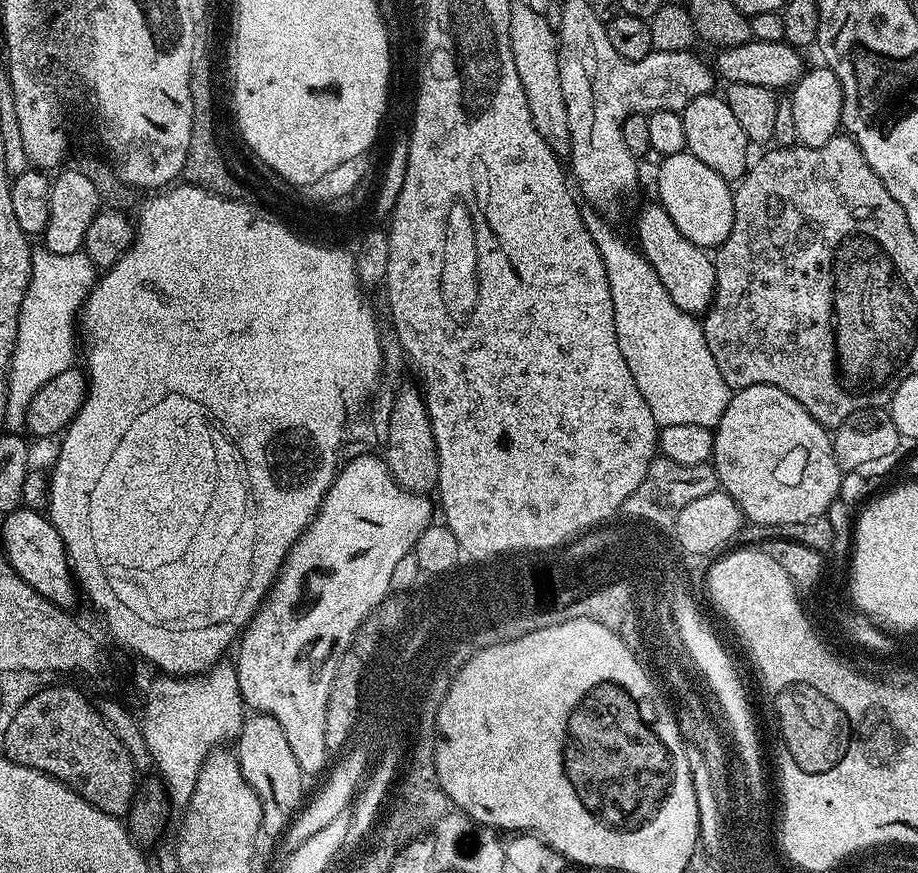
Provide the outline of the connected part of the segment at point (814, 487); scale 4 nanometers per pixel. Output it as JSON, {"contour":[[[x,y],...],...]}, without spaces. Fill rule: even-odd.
{"contour":[[[750,386],[741,388],[726,406],[712,438],[712,459],[719,487],[756,524],[801,524],[825,515],[836,500],[842,473],[832,449],[829,429],[818,423],[790,394],[778,390],[778,386]]]}

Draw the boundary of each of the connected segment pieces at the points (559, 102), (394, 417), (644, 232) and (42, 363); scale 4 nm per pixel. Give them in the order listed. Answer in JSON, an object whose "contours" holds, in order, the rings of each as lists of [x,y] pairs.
{"contours":[[[[515,5],[511,12],[510,44],[516,70],[526,72],[526,76],[528,72],[532,72],[530,114],[535,129],[557,155],[567,155],[571,151],[569,118],[566,114],[565,99],[562,98],[558,38],[553,27],[539,9],[536,11],[528,6]]],[[[401,387],[394,398],[390,414],[389,442],[386,447],[386,463],[392,477],[408,492],[432,494],[438,488],[438,450],[434,442],[434,430],[430,426],[428,408],[419,387]]],[[[659,202],[646,205],[637,214],[636,240],[640,255],[652,263],[658,278],[662,278],[662,286],[666,286],[666,294],[674,298],[674,304],[683,312],[707,313],[716,293],[716,266],[713,257],[705,249],[690,242],[690,238],[686,238],[686,234],[674,226],[674,218],[666,214]]],[[[40,246],[33,251],[32,254],[32,277],[28,283],[26,290],[26,298],[22,300],[20,307],[20,318],[18,320],[18,338],[14,354],[12,355],[12,365],[8,371],[8,402],[6,404],[6,418],[3,423],[10,426],[12,430],[20,430],[25,427],[28,419],[28,407],[34,398],[34,394],[38,394],[38,390],[42,390],[42,386],[46,386],[46,382],[50,382],[50,378],[54,378],[54,374],[62,374],[62,370],[66,367],[66,360],[60,352],[35,352],[32,348],[24,348],[24,344],[72,344],[78,340],[78,317],[88,300],[89,294],[98,279],[98,269],[90,262],[90,258],[84,251],[75,252],[74,254],[54,254],[50,249]]]]}

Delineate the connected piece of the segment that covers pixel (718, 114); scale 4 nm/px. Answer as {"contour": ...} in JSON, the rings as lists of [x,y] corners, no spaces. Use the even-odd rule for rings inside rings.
{"contour":[[[709,94],[694,98],[684,108],[682,115],[686,126],[687,151],[691,152],[694,158],[698,158],[698,162],[710,166],[710,170],[714,170],[714,174],[718,174],[722,179],[729,182],[739,181],[750,167],[750,142],[746,134],[742,134],[742,125],[734,118],[723,95]]]}

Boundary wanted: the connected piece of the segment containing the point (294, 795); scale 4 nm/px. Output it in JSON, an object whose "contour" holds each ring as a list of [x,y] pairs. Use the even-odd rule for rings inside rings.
{"contour":[[[252,714],[245,719],[236,746],[234,755],[240,761],[242,774],[260,799],[262,806],[260,826],[263,835],[283,837],[306,800],[306,797],[304,798],[306,777],[298,766],[298,758],[294,758],[294,750],[290,750],[290,742],[286,742],[286,730],[282,730],[282,726],[278,726],[278,722],[272,716]]]}

